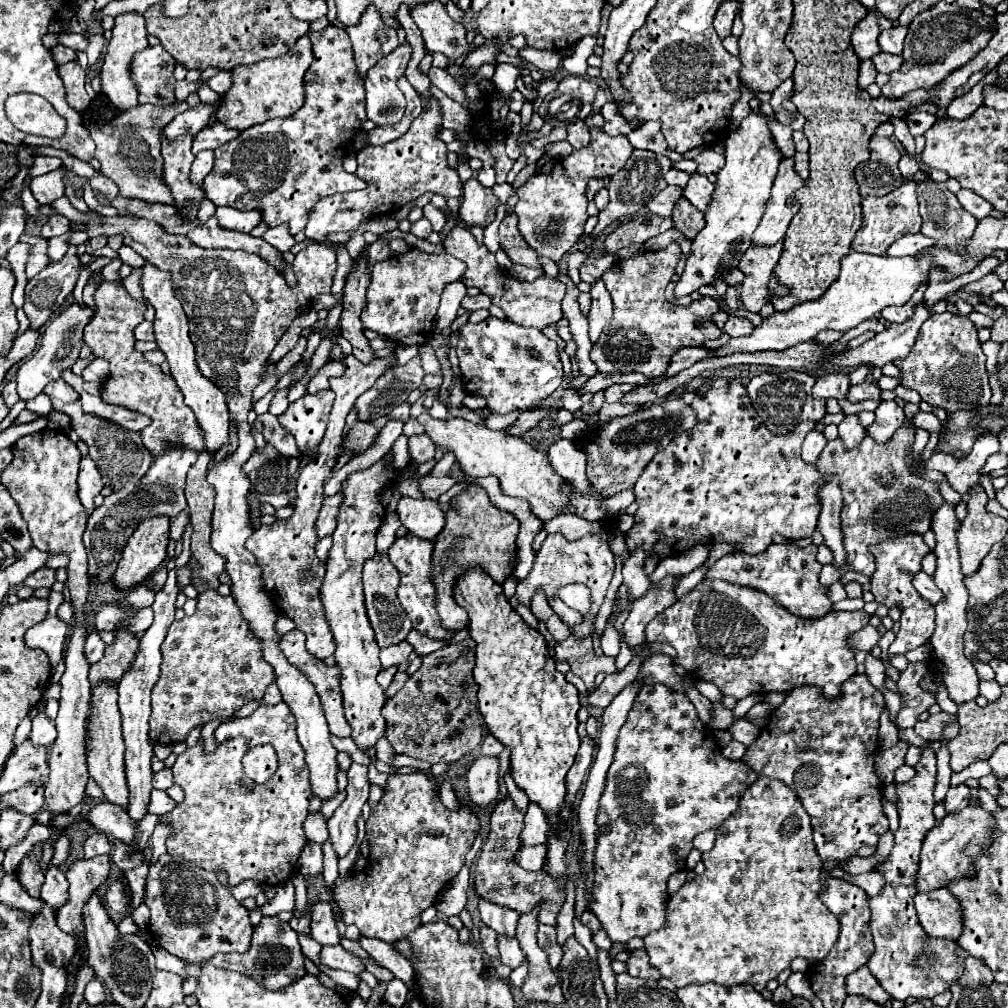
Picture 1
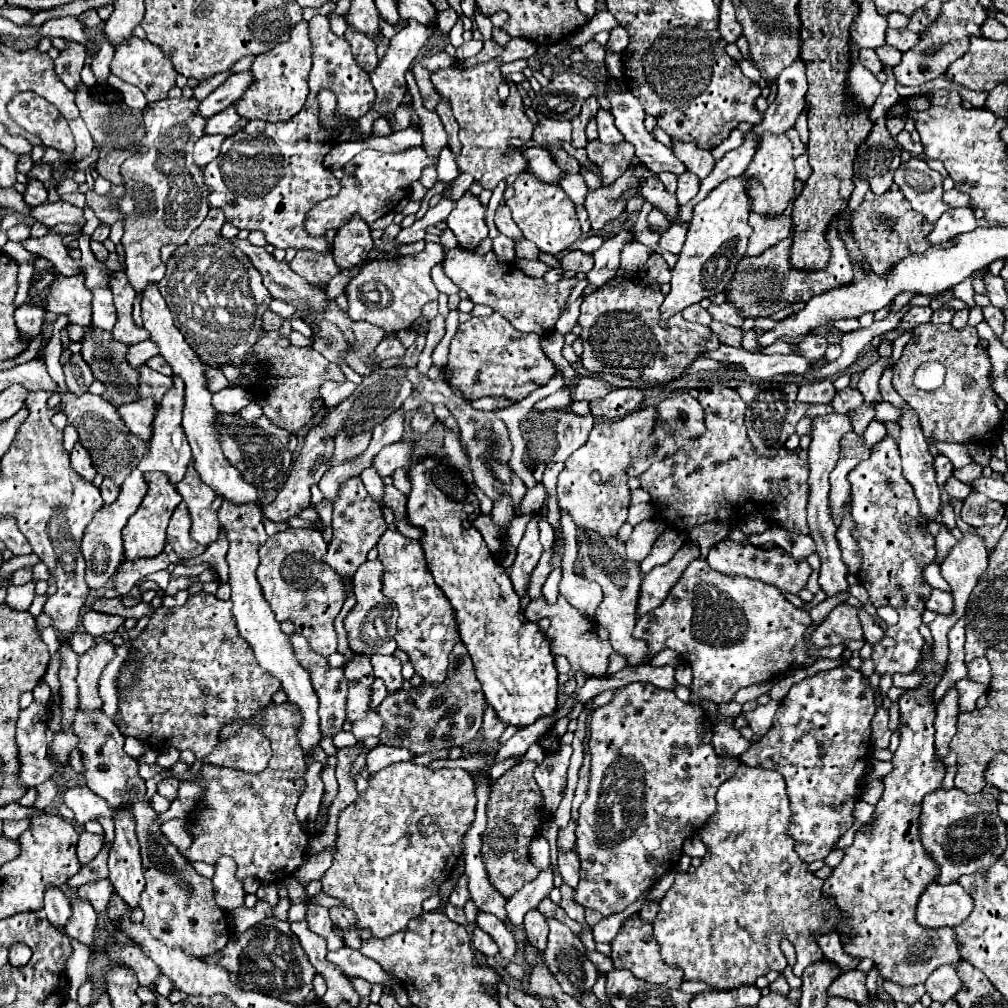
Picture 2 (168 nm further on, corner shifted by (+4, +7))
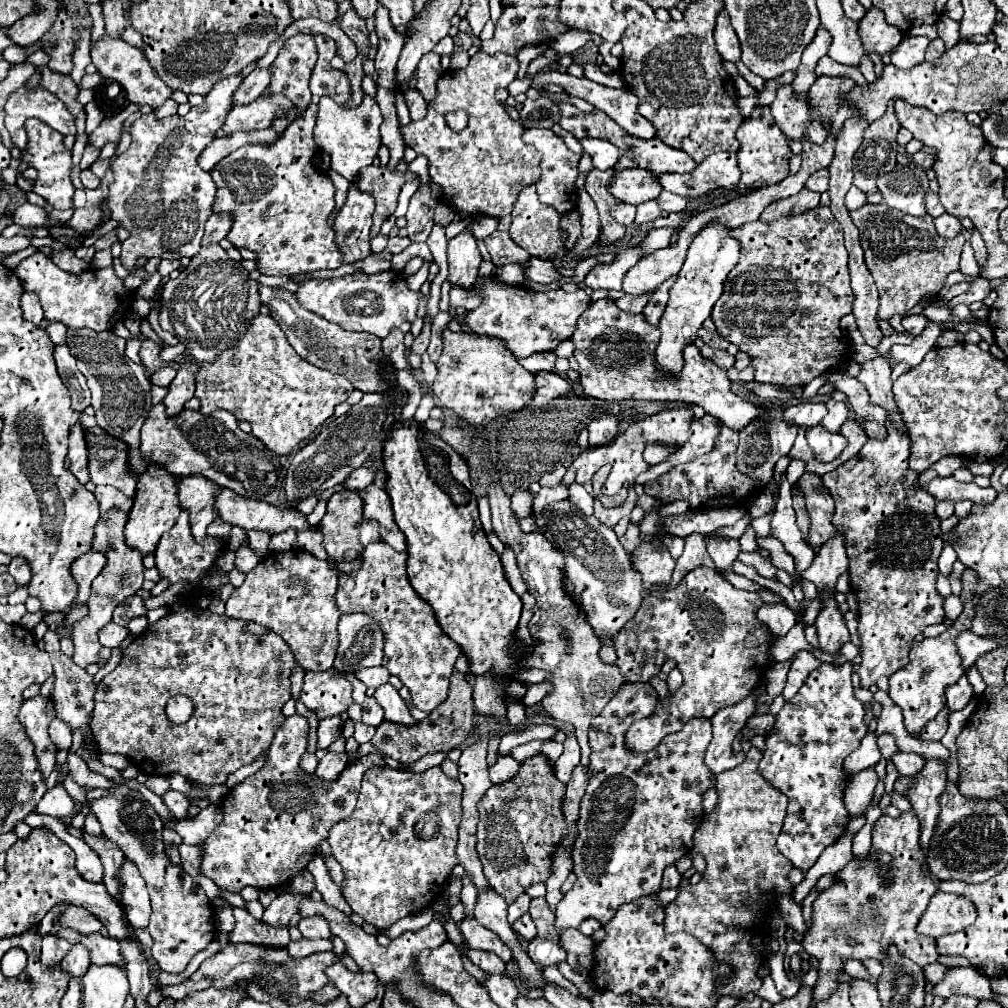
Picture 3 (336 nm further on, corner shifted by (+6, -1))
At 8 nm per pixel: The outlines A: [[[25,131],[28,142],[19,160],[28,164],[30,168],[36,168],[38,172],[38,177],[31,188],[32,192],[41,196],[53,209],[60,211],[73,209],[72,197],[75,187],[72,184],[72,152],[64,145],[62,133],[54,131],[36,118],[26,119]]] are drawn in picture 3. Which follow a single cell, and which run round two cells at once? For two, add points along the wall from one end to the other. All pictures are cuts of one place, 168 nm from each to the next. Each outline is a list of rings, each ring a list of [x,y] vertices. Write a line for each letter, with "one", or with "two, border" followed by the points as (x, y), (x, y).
A: one

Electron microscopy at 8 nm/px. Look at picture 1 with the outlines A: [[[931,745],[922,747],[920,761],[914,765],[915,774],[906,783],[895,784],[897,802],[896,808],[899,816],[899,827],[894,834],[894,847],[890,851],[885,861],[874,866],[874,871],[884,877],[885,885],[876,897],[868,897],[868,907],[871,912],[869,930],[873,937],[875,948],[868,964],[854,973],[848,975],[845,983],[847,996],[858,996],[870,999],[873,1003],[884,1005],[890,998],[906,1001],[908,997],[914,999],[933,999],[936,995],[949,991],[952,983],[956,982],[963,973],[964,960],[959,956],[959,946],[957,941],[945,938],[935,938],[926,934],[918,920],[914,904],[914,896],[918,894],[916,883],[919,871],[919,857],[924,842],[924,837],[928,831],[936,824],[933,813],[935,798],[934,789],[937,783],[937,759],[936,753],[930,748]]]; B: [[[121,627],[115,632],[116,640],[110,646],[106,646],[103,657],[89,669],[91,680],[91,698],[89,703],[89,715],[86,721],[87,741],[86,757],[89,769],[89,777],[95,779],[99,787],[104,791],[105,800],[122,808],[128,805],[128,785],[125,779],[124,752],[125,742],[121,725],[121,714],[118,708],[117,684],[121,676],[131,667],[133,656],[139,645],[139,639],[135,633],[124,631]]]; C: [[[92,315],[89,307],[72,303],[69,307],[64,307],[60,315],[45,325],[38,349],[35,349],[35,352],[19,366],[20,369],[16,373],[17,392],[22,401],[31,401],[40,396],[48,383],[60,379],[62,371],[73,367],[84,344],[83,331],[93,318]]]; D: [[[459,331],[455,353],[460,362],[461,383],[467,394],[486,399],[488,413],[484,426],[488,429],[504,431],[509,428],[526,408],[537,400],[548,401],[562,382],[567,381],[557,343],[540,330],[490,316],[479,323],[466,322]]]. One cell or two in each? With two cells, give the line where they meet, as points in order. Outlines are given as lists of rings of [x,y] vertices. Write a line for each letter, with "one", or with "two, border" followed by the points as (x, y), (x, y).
A: two, border (867, 965), (876, 981), (891, 997)
B: two, border (116, 684), (110, 681), (100, 681), (92, 688)
C: one
D: two, border (525, 410), (520, 408), (505, 414), (490, 411), (488, 413)

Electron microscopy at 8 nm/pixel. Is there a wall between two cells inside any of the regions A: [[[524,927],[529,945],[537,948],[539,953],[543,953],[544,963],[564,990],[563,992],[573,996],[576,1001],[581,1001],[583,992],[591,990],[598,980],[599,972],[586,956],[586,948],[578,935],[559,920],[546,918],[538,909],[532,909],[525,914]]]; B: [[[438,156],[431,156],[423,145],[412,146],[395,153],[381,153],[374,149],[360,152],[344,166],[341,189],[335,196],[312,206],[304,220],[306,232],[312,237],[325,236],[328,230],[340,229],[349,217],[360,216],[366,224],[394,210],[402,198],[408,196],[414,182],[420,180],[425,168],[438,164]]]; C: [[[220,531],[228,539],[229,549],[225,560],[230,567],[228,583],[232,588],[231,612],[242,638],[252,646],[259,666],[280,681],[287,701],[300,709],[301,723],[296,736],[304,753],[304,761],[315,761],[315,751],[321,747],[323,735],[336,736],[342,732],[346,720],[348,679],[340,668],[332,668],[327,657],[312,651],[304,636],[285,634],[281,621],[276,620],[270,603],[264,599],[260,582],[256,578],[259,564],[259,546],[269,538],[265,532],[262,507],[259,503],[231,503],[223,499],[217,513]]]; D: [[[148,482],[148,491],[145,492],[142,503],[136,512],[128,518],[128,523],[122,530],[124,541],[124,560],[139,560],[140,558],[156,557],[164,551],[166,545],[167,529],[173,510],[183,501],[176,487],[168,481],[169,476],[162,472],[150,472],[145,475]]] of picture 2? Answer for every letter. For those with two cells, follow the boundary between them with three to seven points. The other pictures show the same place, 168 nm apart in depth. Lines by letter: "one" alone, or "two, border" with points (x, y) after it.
A: two, border (547, 918), (547, 943), (543, 953)
B: one
C: two, border (289, 635), (293, 653), (308, 673), (318, 698), (318, 722), (323, 734)
D: one

